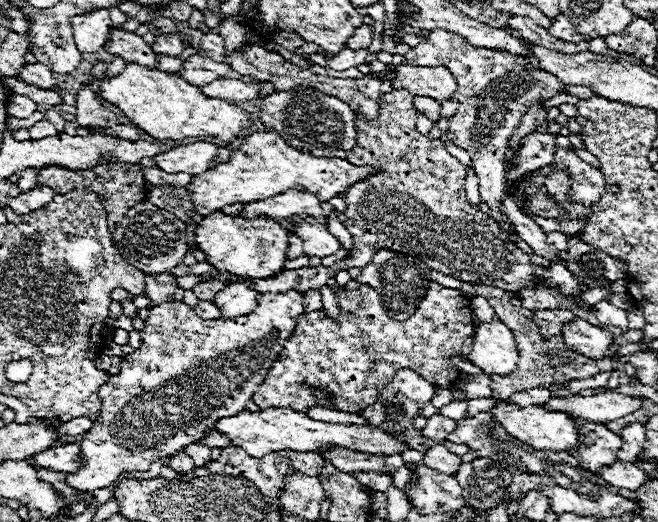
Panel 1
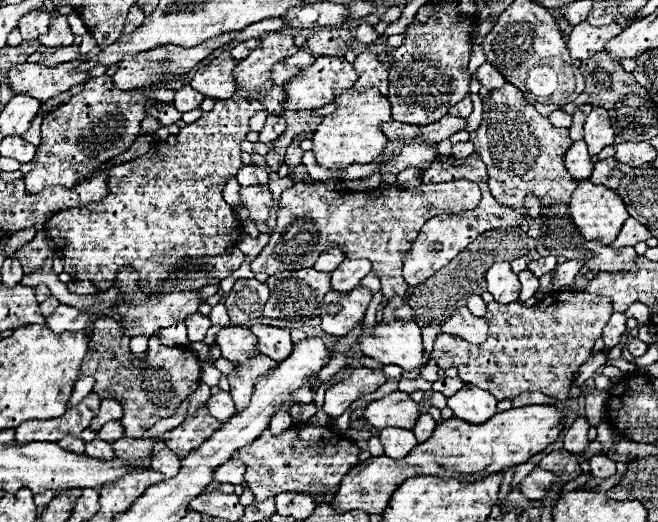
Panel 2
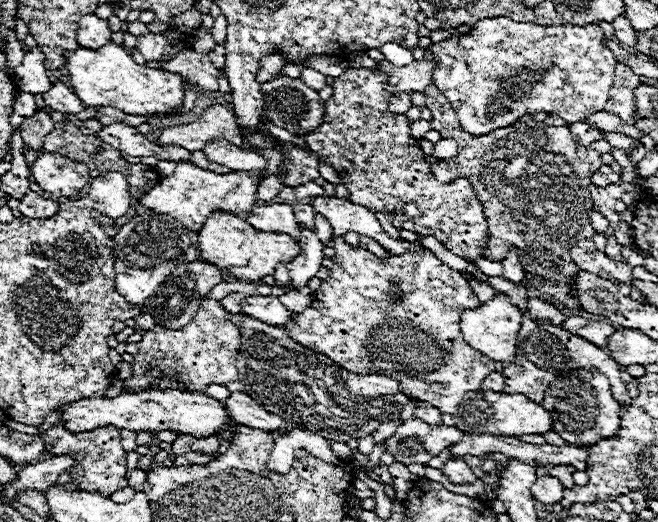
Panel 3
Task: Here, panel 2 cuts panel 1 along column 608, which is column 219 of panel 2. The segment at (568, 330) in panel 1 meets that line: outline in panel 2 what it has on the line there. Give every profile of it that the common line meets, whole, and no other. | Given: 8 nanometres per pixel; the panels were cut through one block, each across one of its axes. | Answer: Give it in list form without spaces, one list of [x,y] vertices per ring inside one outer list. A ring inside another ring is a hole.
[[[226,326],[218,332],[216,344],[222,350],[222,356],[234,364],[246,362],[258,354],[258,338],[250,328],[242,326]]]

